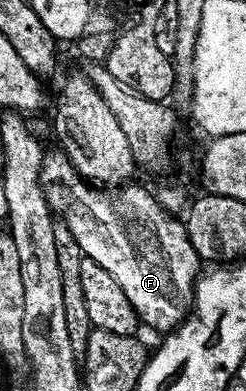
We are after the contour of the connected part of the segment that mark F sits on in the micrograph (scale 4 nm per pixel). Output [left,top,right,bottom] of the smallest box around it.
[43,181,201,332]

